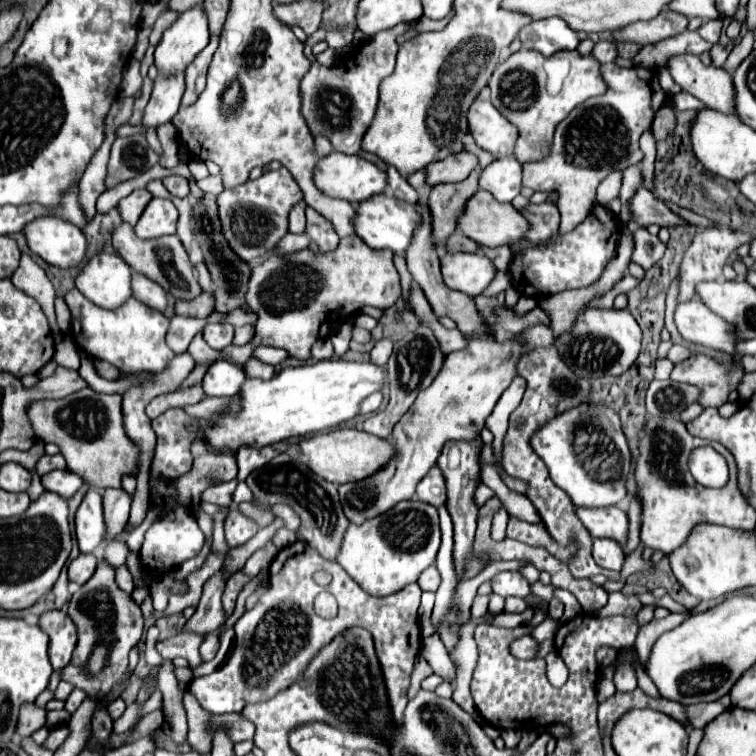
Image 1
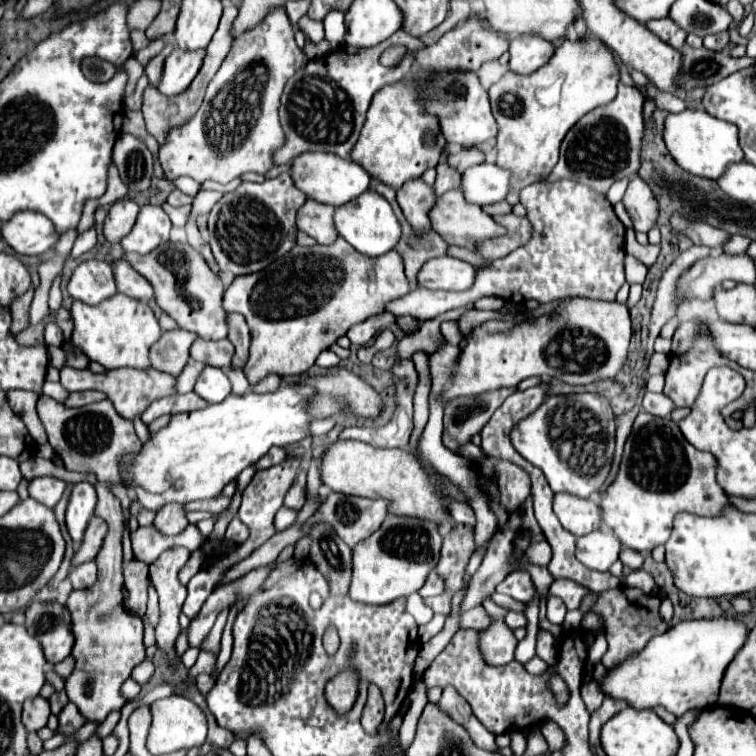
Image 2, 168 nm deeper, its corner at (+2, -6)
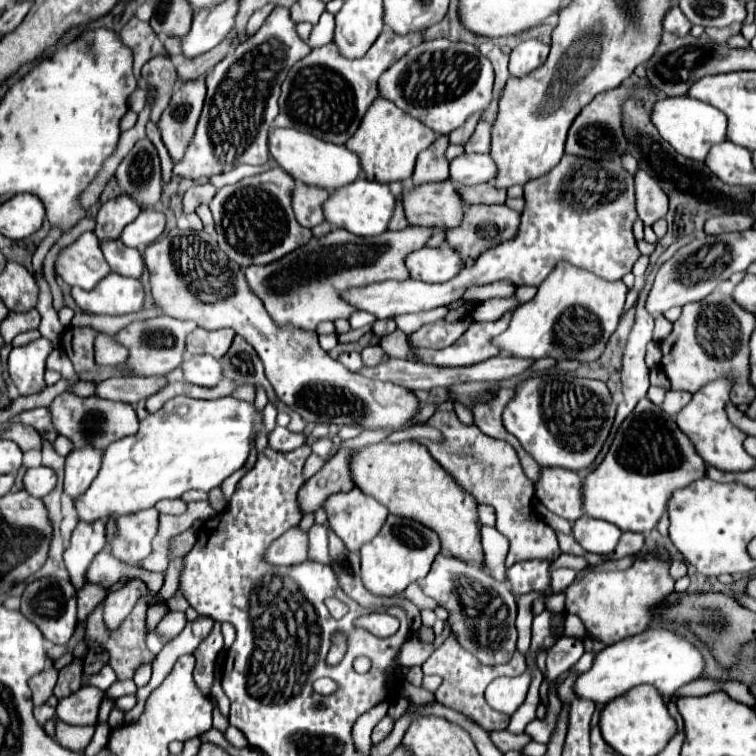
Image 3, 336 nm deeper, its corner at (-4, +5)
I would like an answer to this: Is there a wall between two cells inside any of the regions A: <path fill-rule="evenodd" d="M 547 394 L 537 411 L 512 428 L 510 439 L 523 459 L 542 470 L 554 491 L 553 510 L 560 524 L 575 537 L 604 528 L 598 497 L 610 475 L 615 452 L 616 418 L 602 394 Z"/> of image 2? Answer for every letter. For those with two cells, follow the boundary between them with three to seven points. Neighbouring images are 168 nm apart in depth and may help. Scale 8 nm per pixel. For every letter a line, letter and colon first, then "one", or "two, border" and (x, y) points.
A: two, border (555, 494), (558, 491), (565, 491), (579, 498), (597, 495)

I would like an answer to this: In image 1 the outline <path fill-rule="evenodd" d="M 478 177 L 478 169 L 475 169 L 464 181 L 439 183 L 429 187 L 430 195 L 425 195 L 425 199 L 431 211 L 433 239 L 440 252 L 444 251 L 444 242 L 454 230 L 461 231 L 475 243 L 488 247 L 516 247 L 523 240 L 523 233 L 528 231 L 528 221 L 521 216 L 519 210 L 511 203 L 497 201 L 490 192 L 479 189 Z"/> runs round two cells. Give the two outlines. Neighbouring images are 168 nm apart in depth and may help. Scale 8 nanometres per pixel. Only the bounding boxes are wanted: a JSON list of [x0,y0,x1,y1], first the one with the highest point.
[[425,169,479,252],[456,188,528,247]]

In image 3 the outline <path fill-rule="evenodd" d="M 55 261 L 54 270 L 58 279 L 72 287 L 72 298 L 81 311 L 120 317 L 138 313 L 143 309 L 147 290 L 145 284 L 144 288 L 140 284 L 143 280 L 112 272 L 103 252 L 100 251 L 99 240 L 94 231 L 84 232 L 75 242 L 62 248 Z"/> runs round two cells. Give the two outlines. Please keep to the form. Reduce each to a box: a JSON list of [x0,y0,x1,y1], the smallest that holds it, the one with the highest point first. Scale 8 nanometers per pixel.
[[55,231,111,290],[71,271,145,317]]

